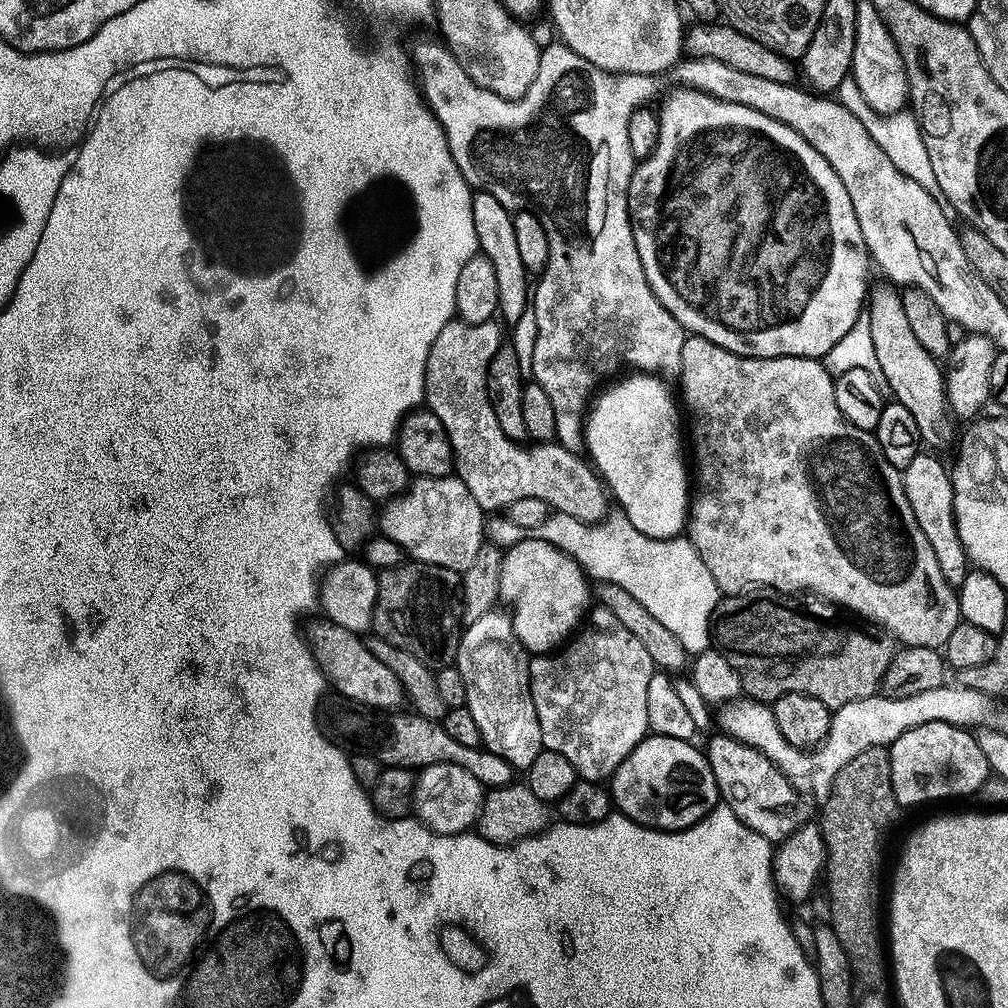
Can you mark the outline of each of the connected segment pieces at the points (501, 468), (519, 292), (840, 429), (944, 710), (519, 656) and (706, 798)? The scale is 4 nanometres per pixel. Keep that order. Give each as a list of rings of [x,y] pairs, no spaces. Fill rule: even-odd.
[[[459,318],[448,320],[446,326],[438,330],[438,338],[434,338],[434,346],[430,346],[430,354],[426,358],[424,400],[426,408],[438,416],[450,438],[455,475],[460,477],[466,490],[474,494],[474,502],[485,510],[508,510],[519,499],[540,498],[548,504],[549,509],[570,518],[578,518],[591,525],[601,523],[609,515],[610,496],[599,475],[583,455],[564,449],[557,442],[536,442],[531,445],[533,448],[522,448],[526,446],[521,446],[502,432],[492,409],[487,374],[491,359],[506,340],[506,332],[504,334],[496,323],[495,319],[477,324],[468,324]]]
[[[485,191],[473,193],[471,213],[474,214],[477,247],[494,266],[494,274],[497,275],[499,313],[501,317],[504,316],[508,324],[513,324],[519,320],[525,306],[530,302],[530,280],[528,284],[530,278],[516,243],[516,234],[514,234],[512,222],[513,215],[492,194],[487,194]]]
[[[688,334],[682,342],[679,380],[679,395],[682,397],[683,407],[686,412],[688,407],[689,414],[696,419],[692,424],[692,452],[690,448],[691,459],[692,456],[696,459],[696,468],[694,464],[694,491],[690,496],[686,536],[696,547],[696,553],[702,558],[702,562],[706,562],[706,570],[710,570],[721,593],[740,594],[751,589],[748,588],[751,584],[757,584],[760,587],[757,589],[775,590],[777,593],[796,592],[799,588],[804,592],[817,592],[818,595],[873,620],[868,622],[891,634],[901,645],[928,646],[928,620],[938,619],[940,608],[955,609],[958,604],[957,593],[951,587],[939,588],[938,585],[931,584],[931,580],[941,579],[940,563],[934,554],[934,546],[930,546],[930,538],[926,538],[922,526],[918,526],[918,518],[914,516],[910,498],[906,498],[904,473],[888,461],[886,454],[882,454],[873,433],[854,426],[854,422],[850,422],[842,414],[842,410],[838,410],[836,382],[824,369],[823,363],[810,356],[739,356],[702,336]]]
[[[943,686],[938,689],[924,690],[913,696],[898,697],[887,694],[870,694],[858,702],[846,702],[846,706],[835,709],[832,713],[832,725],[822,746],[811,750],[795,748],[782,738],[782,730],[778,730],[778,722],[774,718],[771,707],[767,703],[751,698],[733,700],[721,707],[718,712],[719,731],[725,736],[732,736],[764,752],[778,770],[791,782],[796,791],[810,795],[816,802],[823,802],[832,789],[834,778],[862,750],[890,746],[906,730],[914,730],[914,726],[922,726],[926,722],[946,722],[959,728],[971,729],[973,726],[985,728],[997,727],[996,708],[993,699],[978,689],[961,686]]]
[[[490,611],[461,631],[454,667],[458,674],[462,674],[462,682],[466,682],[466,707],[470,710],[474,722],[478,722],[483,747],[506,758],[506,762],[510,762],[516,770],[527,770],[534,758],[538,758],[538,754],[545,749],[542,742],[542,726],[538,726],[538,714],[534,710],[534,702],[528,689],[528,677],[524,674],[512,676],[512,668],[527,669],[528,661],[529,657],[512,632],[512,617],[507,611]]]
[[[645,736],[610,777],[613,805],[648,828],[679,830],[703,820],[721,803],[721,798],[707,755],[696,746],[690,740]]]

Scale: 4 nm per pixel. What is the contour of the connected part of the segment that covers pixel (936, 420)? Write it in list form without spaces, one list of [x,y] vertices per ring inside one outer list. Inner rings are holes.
[[[887,287],[871,289],[866,300],[866,315],[870,322],[870,340],[874,342],[874,354],[878,354],[882,374],[886,374],[888,392],[895,403],[910,410],[914,422],[918,422],[921,441],[929,449],[948,448],[957,443],[958,428],[956,432],[957,421],[948,407],[944,372],[941,365],[940,368],[936,365],[939,364],[937,357],[931,356],[926,346],[918,342],[918,337],[906,318],[906,310],[902,310],[900,292],[895,287]]]

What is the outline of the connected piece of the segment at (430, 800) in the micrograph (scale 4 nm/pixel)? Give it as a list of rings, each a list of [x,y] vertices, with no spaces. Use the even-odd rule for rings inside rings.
[[[456,763],[428,765],[419,771],[414,786],[413,813],[421,823],[443,836],[463,835],[471,829],[484,805],[486,790],[468,770]]]

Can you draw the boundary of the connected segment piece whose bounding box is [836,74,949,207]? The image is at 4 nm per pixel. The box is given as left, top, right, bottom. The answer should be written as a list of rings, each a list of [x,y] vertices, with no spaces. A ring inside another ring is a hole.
[[[851,74],[839,84],[836,98],[858,118],[862,126],[866,127],[867,132],[874,138],[874,142],[877,142],[879,148],[890,158],[890,162],[893,162],[894,166],[902,171],[902,174],[906,174],[908,178],[918,182],[939,205],[944,207],[949,205],[948,199],[942,193],[942,186],[939,185],[938,178],[934,175],[934,168],[926,151],[924,135],[921,134],[920,122],[911,111],[901,110],[888,116],[876,112],[866,102],[862,90],[858,88],[857,80]]]

